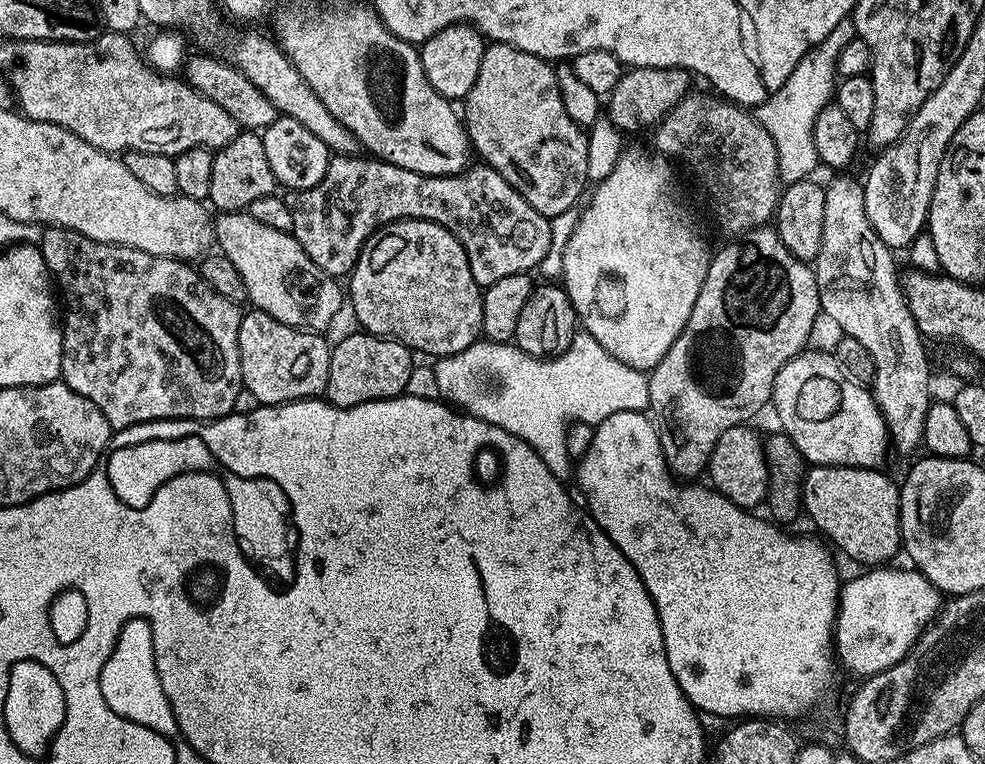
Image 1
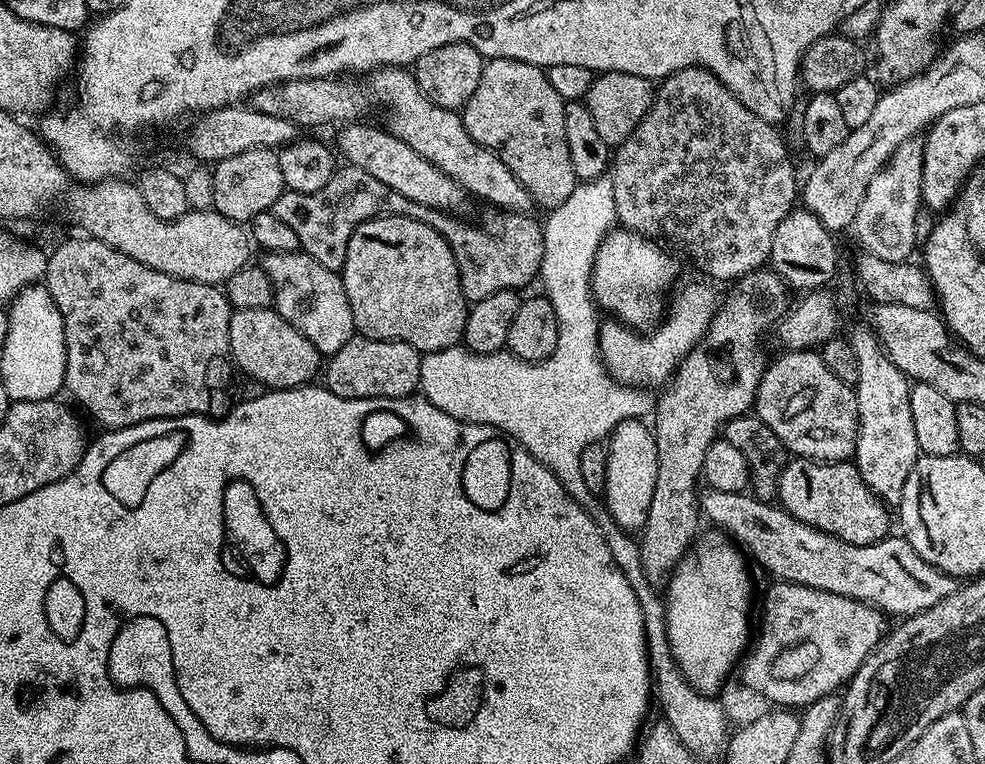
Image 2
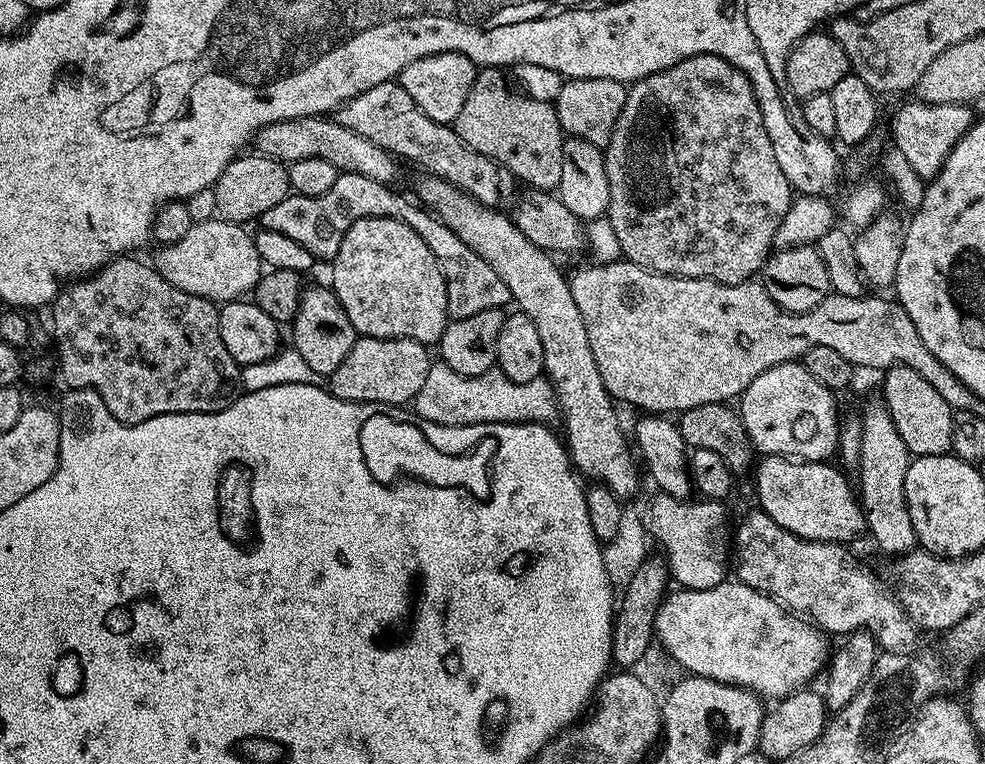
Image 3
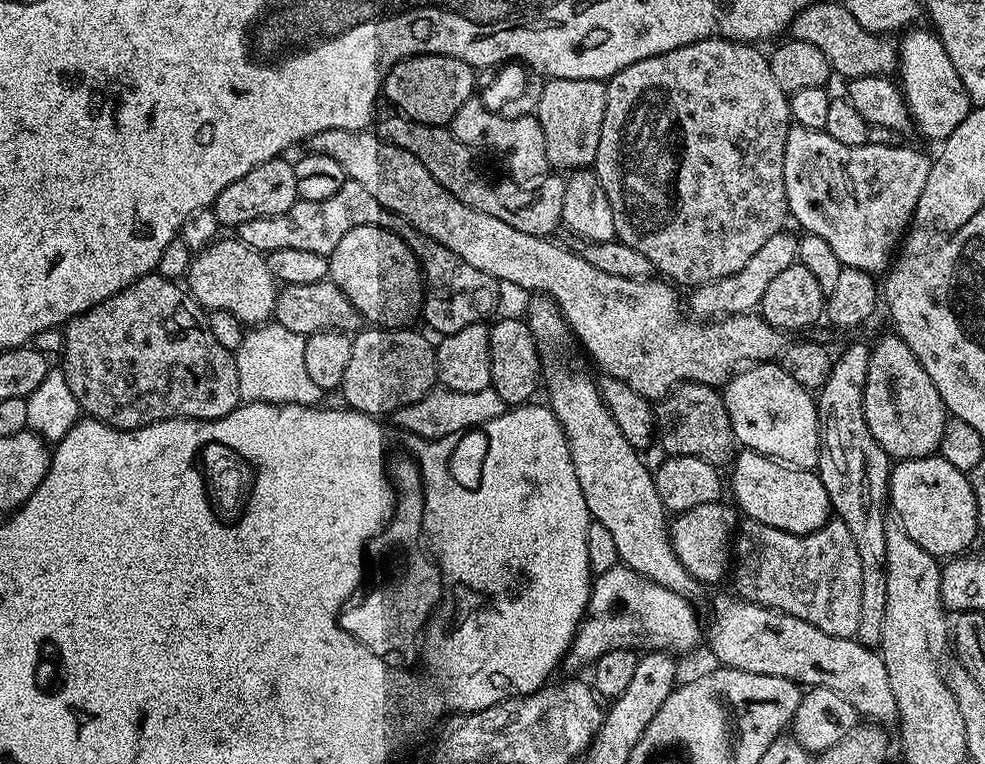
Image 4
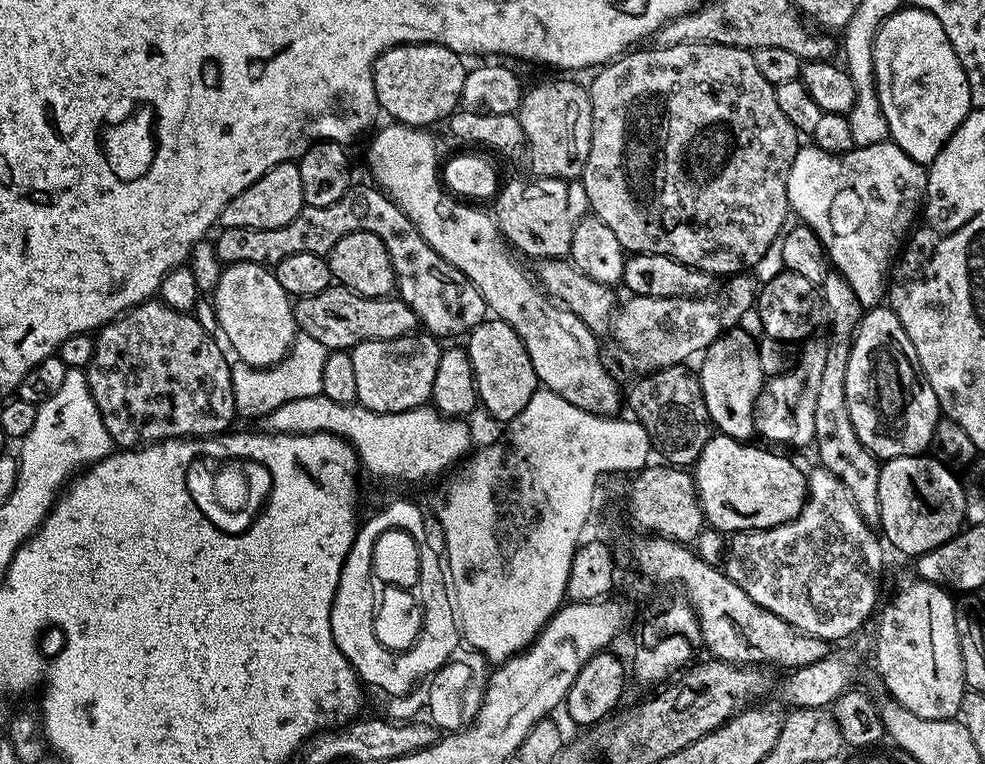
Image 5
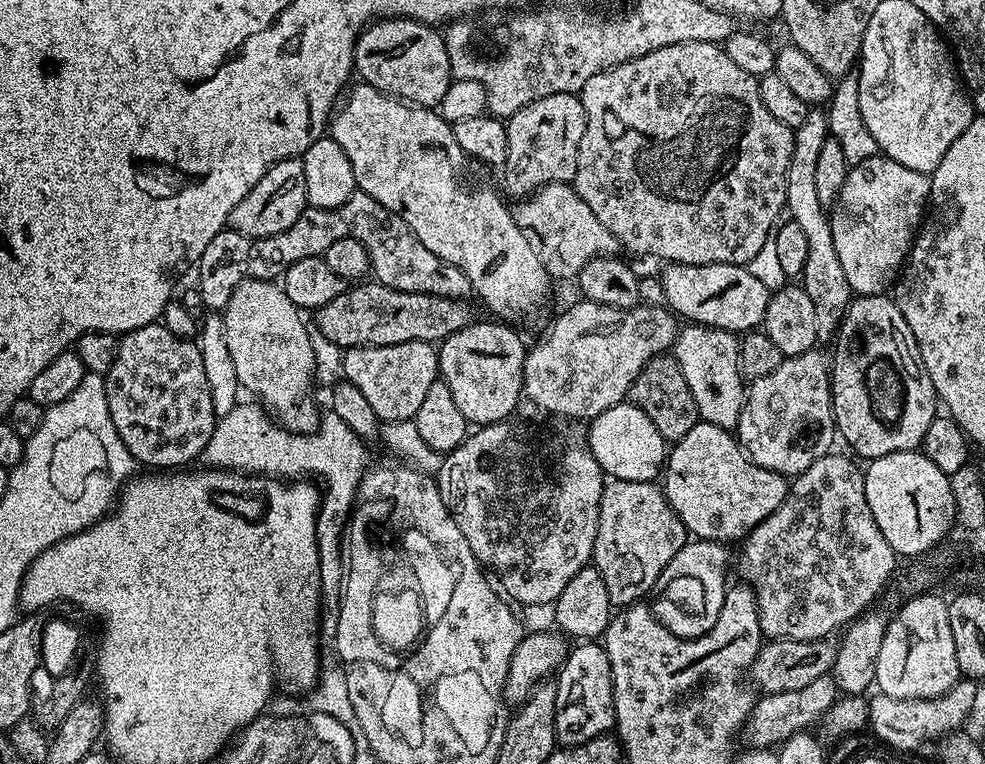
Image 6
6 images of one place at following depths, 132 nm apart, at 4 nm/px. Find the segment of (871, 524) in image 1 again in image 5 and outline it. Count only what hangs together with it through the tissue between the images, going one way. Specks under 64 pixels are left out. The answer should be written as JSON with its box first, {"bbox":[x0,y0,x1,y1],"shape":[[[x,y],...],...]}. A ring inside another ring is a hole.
{"bbox":[694,434,808,534],"shape":[[[713,434],[708,439],[702,454],[696,459],[694,479],[705,521],[713,529],[721,534],[751,532],[757,528],[774,528],[790,522],[799,515],[808,498],[808,477],[805,469],[800,469],[794,461],[787,460],[776,452],[779,451],[756,442],[735,440],[723,434]]]}

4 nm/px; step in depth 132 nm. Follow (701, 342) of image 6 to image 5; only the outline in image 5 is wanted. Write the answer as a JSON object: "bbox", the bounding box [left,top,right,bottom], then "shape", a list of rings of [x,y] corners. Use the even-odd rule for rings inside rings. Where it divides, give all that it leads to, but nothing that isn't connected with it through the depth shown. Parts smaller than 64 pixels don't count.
{"bbox":[698,326,764,441],"shape":[[[737,326],[723,332],[702,354],[698,375],[702,386],[702,398],[706,398],[706,410],[713,425],[723,435],[751,441],[754,436],[756,399],[764,389],[764,371],[758,366],[758,340]]]}

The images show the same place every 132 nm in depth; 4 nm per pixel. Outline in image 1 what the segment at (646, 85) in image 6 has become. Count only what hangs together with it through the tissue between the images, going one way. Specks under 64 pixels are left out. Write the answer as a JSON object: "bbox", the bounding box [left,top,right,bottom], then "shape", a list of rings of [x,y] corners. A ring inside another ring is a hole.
{"bbox":[655,91,782,238],"shape":[[[689,91],[688,95],[683,96],[665,114],[663,120],[655,125],[655,151],[669,161],[681,160],[700,179],[721,230],[729,232],[729,237],[739,238],[750,230],[765,227],[776,215],[782,191],[776,143],[774,138],[770,138],[770,134],[766,134],[766,130],[757,122],[751,111],[723,98],[708,100],[706,93],[696,91]]]}

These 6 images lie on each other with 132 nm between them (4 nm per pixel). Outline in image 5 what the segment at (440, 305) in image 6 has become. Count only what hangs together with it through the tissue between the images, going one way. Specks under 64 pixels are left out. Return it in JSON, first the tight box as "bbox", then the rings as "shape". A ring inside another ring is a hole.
{"bbox":[295,286,417,350],"shape":[[[329,286],[322,294],[301,296],[295,301],[297,329],[329,350],[351,350],[362,342],[411,336],[417,331],[414,310],[406,302],[391,296],[363,296],[343,286]]]}

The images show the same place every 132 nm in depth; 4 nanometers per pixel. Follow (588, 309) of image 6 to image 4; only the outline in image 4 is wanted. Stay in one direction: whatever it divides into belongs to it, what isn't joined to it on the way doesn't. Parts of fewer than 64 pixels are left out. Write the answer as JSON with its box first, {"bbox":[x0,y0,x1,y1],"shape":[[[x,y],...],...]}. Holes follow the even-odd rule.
{"bbox":[686,230,797,322],"shape":[[[781,230],[778,234],[774,234],[774,238],[770,238],[766,246],[756,251],[750,257],[750,262],[746,262],[742,270],[738,270],[738,274],[730,274],[726,278],[711,280],[709,284],[693,287],[688,304],[686,300],[687,311],[701,322],[711,322],[726,316],[742,316],[759,309],[762,294],[766,294],[766,286],[770,286],[770,282],[774,282],[774,278],[778,278],[782,270],[797,263],[796,242],[797,237],[791,236],[788,230]]]}

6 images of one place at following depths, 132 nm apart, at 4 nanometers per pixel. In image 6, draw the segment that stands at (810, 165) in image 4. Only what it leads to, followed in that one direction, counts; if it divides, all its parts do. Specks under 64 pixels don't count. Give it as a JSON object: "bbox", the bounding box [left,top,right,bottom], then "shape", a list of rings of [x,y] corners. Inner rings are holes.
{"bbox":[831,154,932,296],"shape":[[[877,154],[866,158],[866,162],[858,162],[851,165],[846,174],[846,182],[842,182],[840,196],[834,205],[834,211],[831,213],[832,233],[834,234],[834,250],[838,250],[838,258],[842,262],[842,271],[846,274],[846,282],[850,282],[853,293],[861,296],[878,296],[887,293],[895,285],[907,259],[909,252],[912,251],[912,242],[916,239],[917,231],[926,215],[926,209],[930,203],[932,194],[932,181],[929,173],[910,170],[910,166],[902,166],[902,162],[894,162],[890,157],[883,154]]]}

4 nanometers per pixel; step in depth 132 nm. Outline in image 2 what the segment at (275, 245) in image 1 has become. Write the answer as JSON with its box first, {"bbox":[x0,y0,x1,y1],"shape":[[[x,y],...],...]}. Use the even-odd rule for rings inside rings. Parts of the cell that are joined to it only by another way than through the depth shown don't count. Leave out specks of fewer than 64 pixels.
{"bbox":[263,251,356,358],"shape":[[[301,251],[268,254],[263,258],[265,274],[274,282],[288,280],[292,287],[292,300],[296,303],[296,329],[320,351],[321,357],[327,358],[342,350],[342,346],[346,346],[356,332],[354,314],[350,314],[350,302],[346,298],[343,279]]]}

